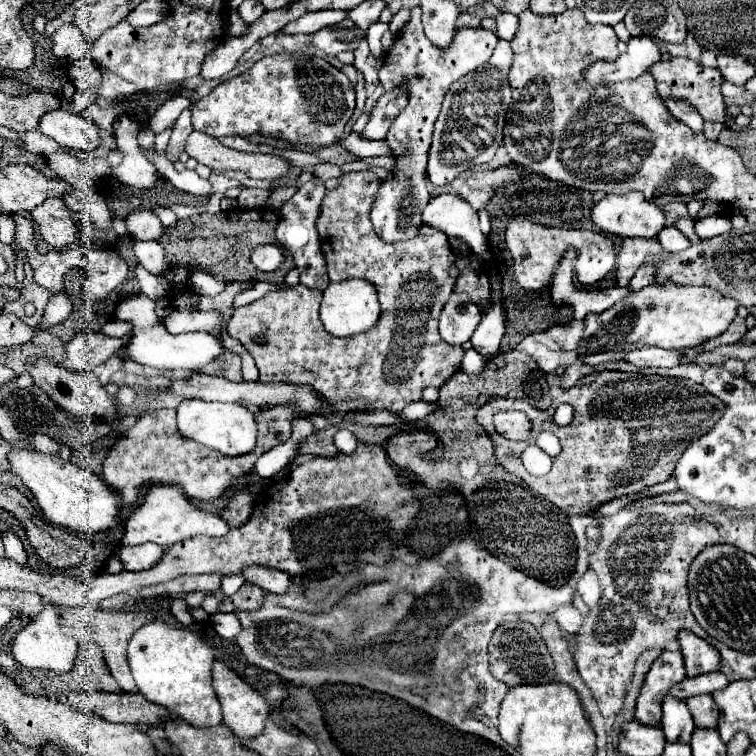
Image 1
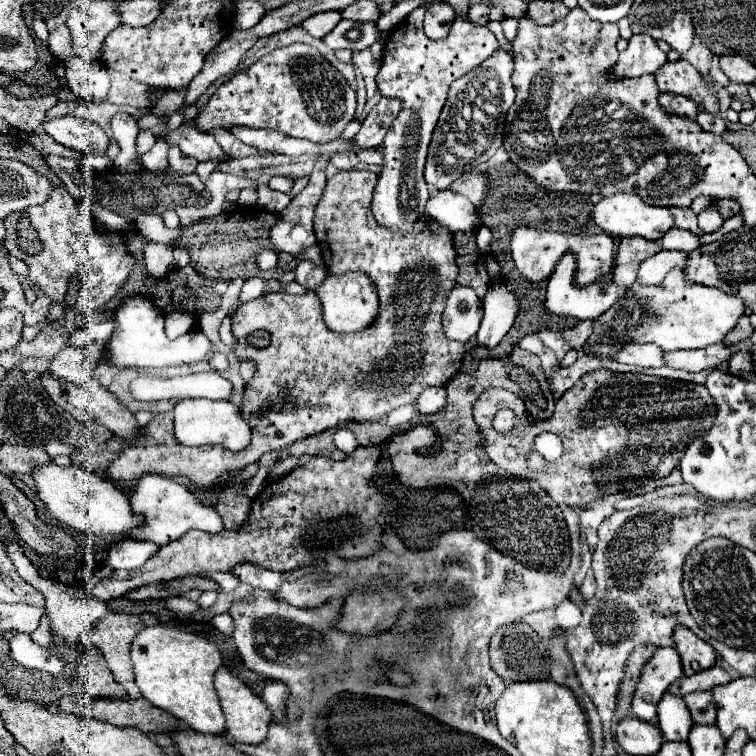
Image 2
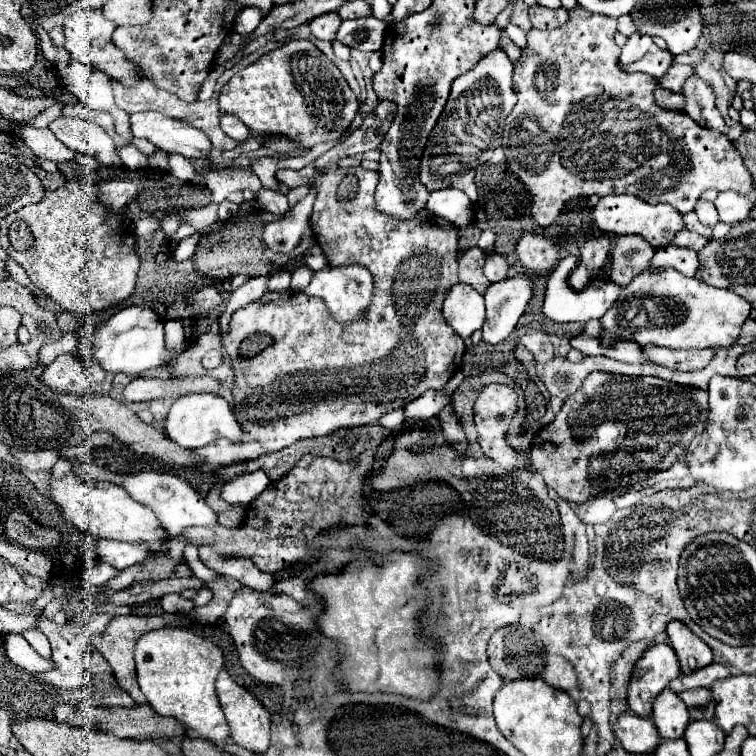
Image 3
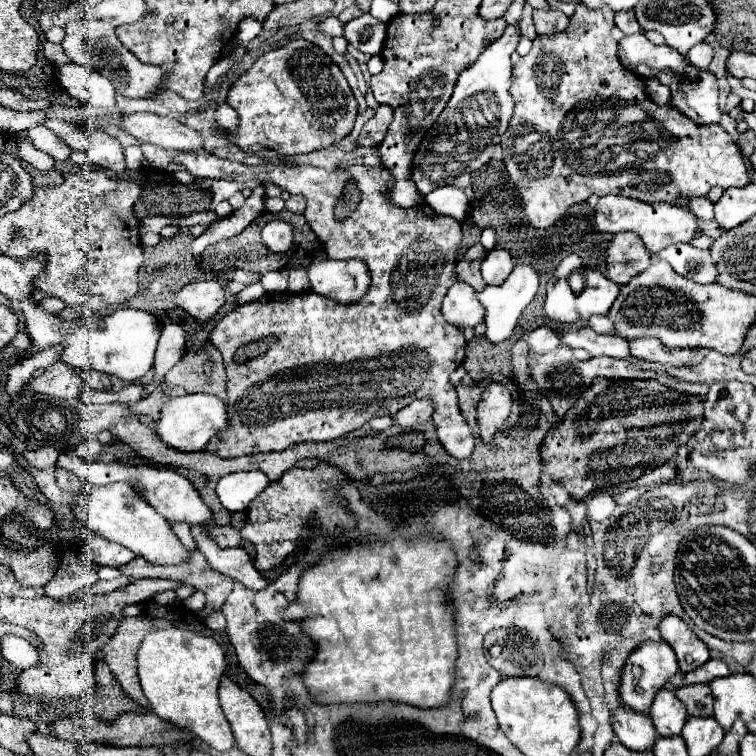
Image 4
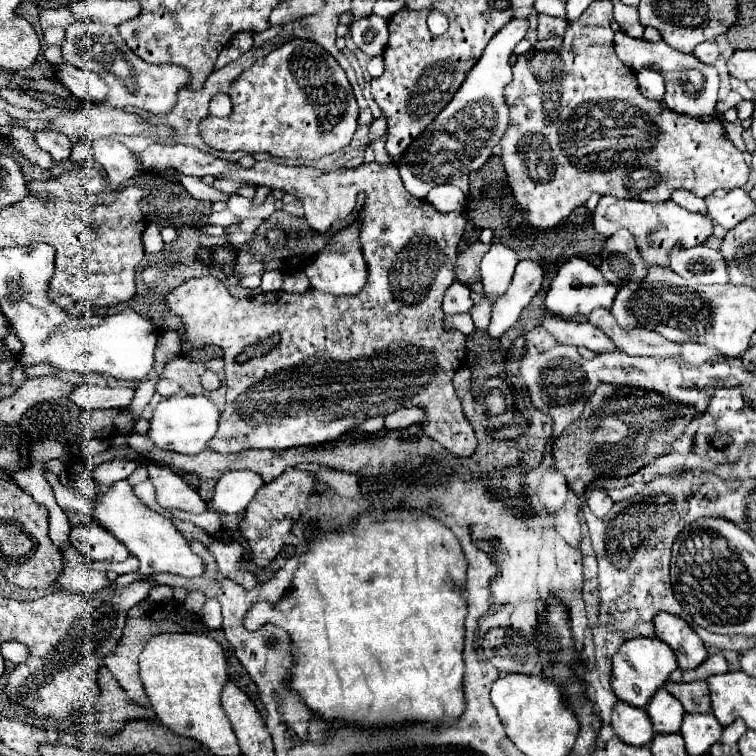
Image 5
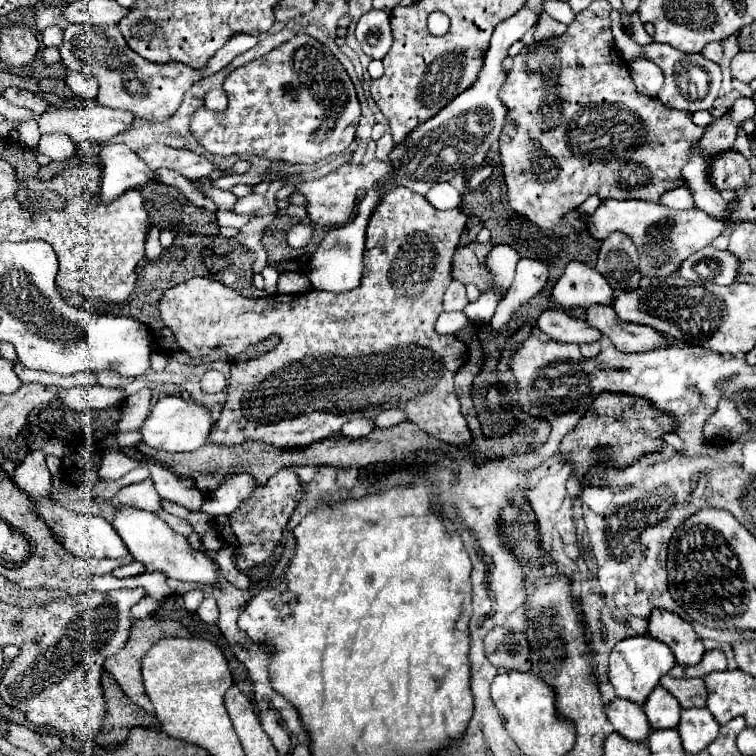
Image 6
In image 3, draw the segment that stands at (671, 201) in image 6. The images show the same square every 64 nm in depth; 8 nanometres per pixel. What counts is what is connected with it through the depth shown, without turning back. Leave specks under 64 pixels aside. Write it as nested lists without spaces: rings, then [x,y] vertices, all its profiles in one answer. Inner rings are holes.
[[[698,200],[698,204],[696,204],[696,214],[698,214],[698,218],[700,218],[700,222],[704,224],[704,226],[716,226],[718,224],[718,212],[716,212],[716,208],[714,208],[714,204],[712,202],[704,202],[704,200]]]

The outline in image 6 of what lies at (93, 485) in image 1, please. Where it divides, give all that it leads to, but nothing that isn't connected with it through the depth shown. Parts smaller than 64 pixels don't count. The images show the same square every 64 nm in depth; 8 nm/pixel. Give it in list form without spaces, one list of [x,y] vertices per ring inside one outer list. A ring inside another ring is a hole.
[[[124,506],[124,508],[116,510],[112,524],[118,530],[120,538],[124,540],[130,554],[136,560],[142,560],[146,564],[146,572],[160,570],[168,578],[176,578],[182,582],[194,582],[194,584],[202,584],[202,586],[218,586],[220,570],[214,564],[214,560],[206,552],[194,550],[182,534],[168,528],[168,524],[164,524],[160,518],[156,518],[154,512],[144,512],[144,510],[134,510],[134,508]]]

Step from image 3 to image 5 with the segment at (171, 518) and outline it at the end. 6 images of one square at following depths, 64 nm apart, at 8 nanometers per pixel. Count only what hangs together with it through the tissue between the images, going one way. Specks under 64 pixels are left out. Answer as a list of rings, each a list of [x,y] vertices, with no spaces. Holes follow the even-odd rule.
[[[112,458],[94,470],[94,480],[96,480],[96,484],[114,484],[118,480],[128,478],[136,470],[136,466],[138,466],[138,462],[134,462],[134,460]],[[150,464],[146,468],[148,468],[150,480],[154,482],[156,498],[164,506],[164,510],[180,508],[192,514],[206,512],[206,502],[176,472],[172,472],[170,468],[156,466],[156,464]]]

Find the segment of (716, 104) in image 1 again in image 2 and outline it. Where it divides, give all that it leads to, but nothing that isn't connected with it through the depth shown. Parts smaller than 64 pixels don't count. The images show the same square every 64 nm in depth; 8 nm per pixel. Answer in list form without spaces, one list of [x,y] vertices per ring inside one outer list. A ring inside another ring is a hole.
[[[678,60],[678,62],[664,64],[664,68],[656,72],[656,82],[662,92],[674,92],[686,98],[704,100],[704,104],[708,104],[708,112],[720,114],[714,92],[708,88],[700,72],[690,62]]]

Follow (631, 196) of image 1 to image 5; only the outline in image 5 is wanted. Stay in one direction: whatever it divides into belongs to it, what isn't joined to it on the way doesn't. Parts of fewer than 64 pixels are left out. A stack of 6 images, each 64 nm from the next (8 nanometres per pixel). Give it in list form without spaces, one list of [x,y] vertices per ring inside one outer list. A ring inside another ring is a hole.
[[[602,196],[594,214],[592,214],[594,230],[602,236],[610,236],[616,232],[616,228],[626,228],[634,240],[636,246],[646,262],[646,266],[670,266],[670,250],[676,246],[692,248],[706,242],[706,238],[712,236],[714,222],[704,214],[694,214],[684,208],[680,208],[674,202],[642,202],[642,200],[618,200],[614,196]]]

